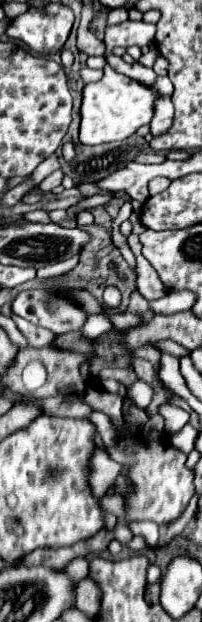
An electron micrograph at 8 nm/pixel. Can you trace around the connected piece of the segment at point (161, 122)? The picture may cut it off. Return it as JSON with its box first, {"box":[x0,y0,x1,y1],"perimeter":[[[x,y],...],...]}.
{"box":[151,98,175,136],"perimeter":[[[161,98],[157,104],[157,110],[155,110],[155,116],[151,120],[151,134],[159,136],[159,134],[167,132],[167,128],[171,128],[171,124],[173,124],[173,118],[175,118],[175,112],[173,112],[171,98]]]}

